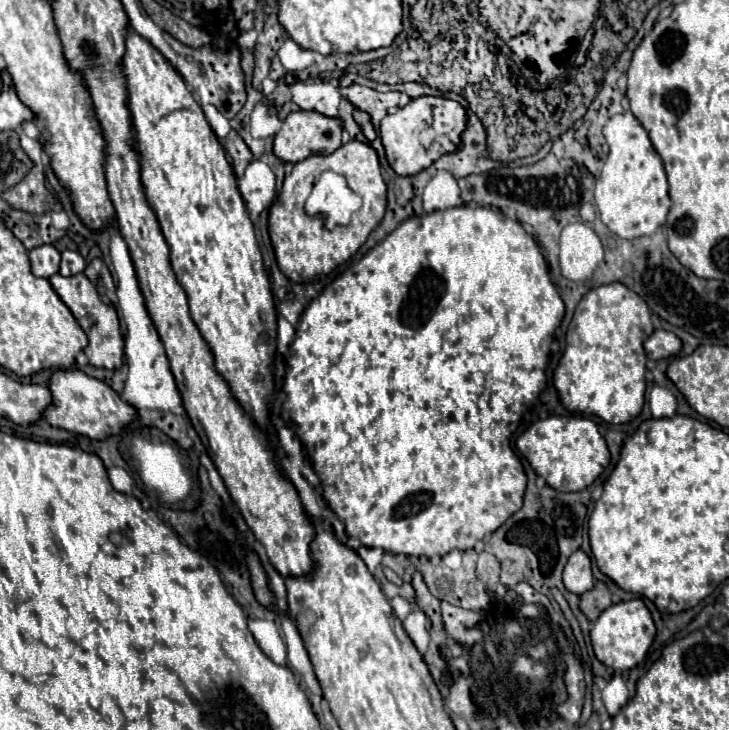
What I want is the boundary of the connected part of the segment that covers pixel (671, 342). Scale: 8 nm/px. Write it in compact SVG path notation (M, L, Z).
M656 329L646 341L644 341L644 349L646 349L646 355L650 359L662 359L662 357L672 357L680 351L682 347L682 341L670 333L670 331L664 331L664 329Z

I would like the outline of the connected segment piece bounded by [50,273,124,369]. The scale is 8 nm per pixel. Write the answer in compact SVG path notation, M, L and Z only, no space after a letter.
M56 273L56 275L50 277L50 283L52 283L54 291L58 293L58 297L68 305L68 309L72 311L78 325L88 335L88 345L84 349L88 363L94 365L94 367L118 369L122 365L122 355L124 355L124 337L122 337L122 331L120 331L116 309L102 303L96 285L84 273L72 275L72 277L62 277L60 273Z

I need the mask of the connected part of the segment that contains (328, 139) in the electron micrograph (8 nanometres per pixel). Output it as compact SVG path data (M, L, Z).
M294 111L284 119L282 129L274 137L274 155L286 163L298 163L310 155L330 155L340 147L340 135L340 119L332 119L316 111Z

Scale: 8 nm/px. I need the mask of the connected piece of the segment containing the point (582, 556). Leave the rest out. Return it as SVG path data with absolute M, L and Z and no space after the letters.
M578 549L576 553L572 553L572 557L568 559L568 565L564 567L564 587L570 593L582 595L590 591L592 585L594 585L594 577L592 577L590 559L582 549Z

